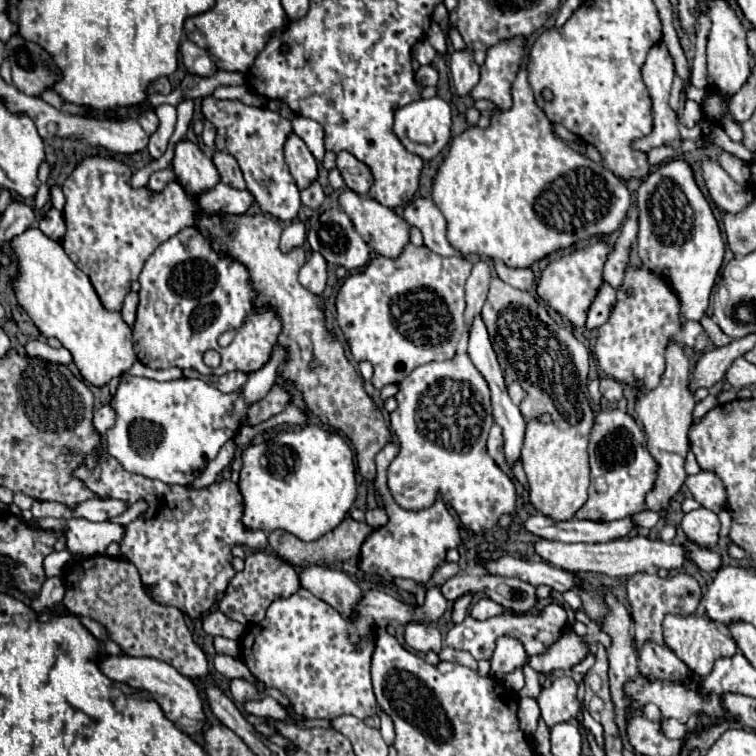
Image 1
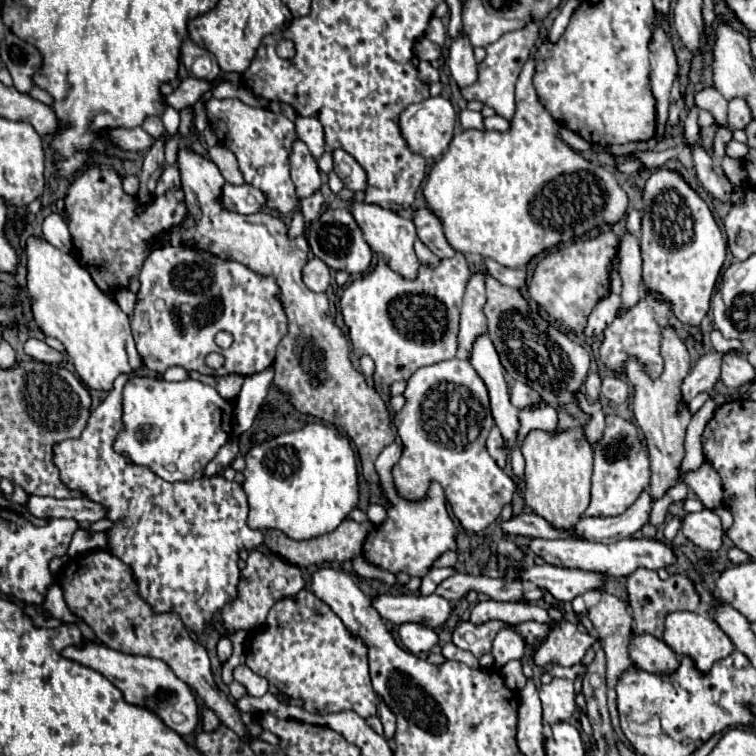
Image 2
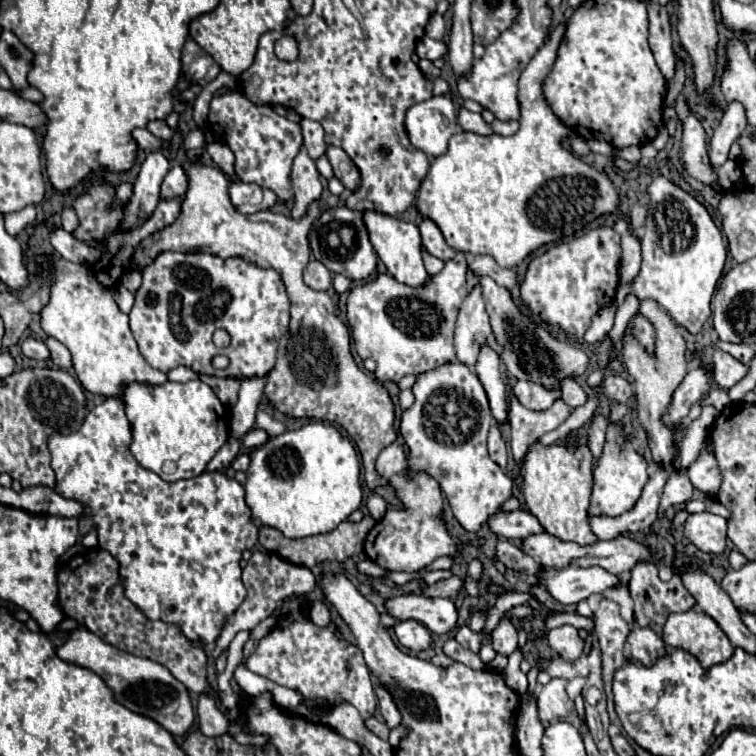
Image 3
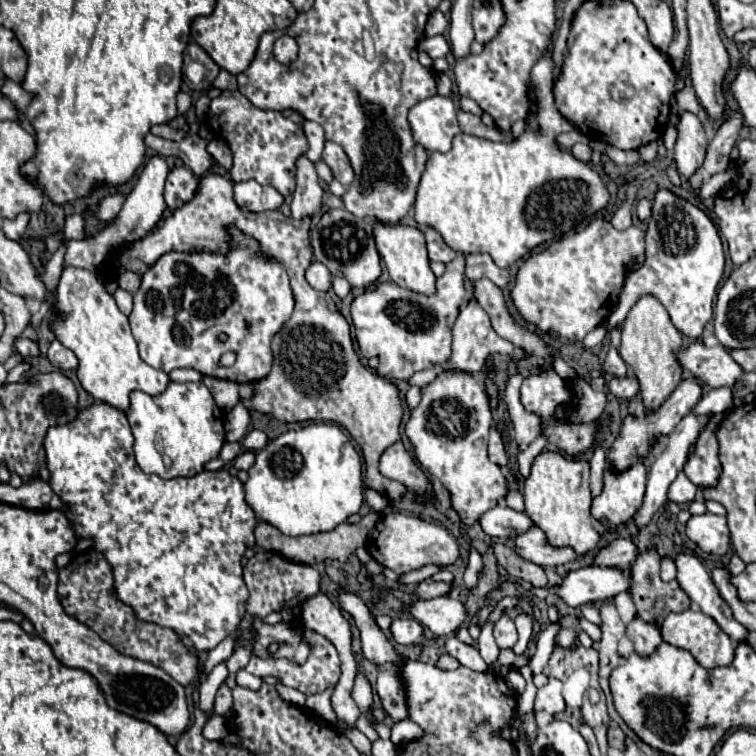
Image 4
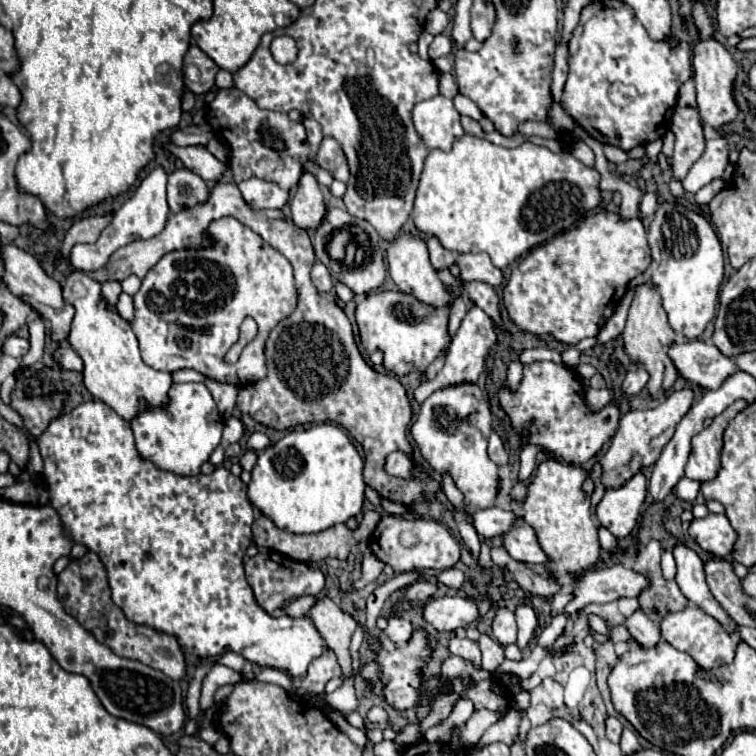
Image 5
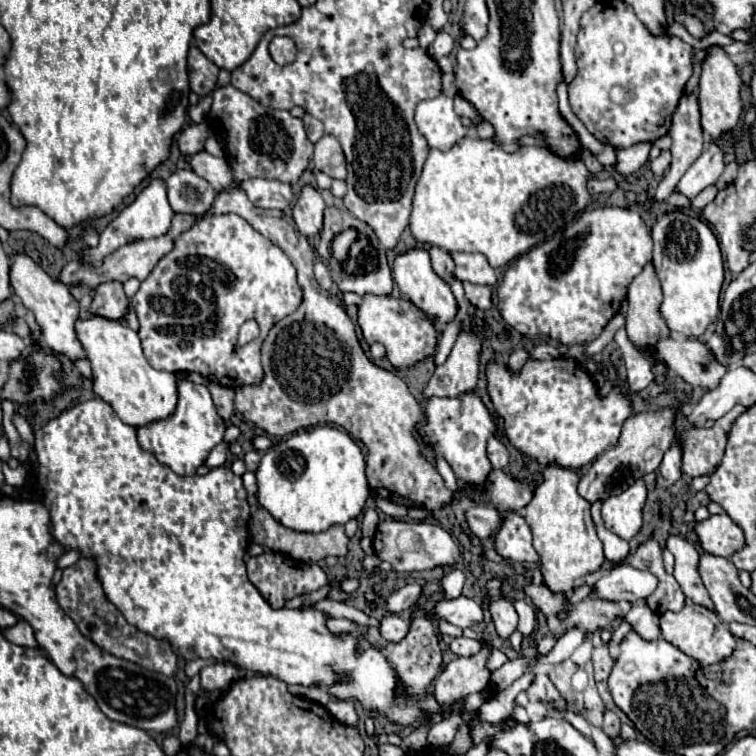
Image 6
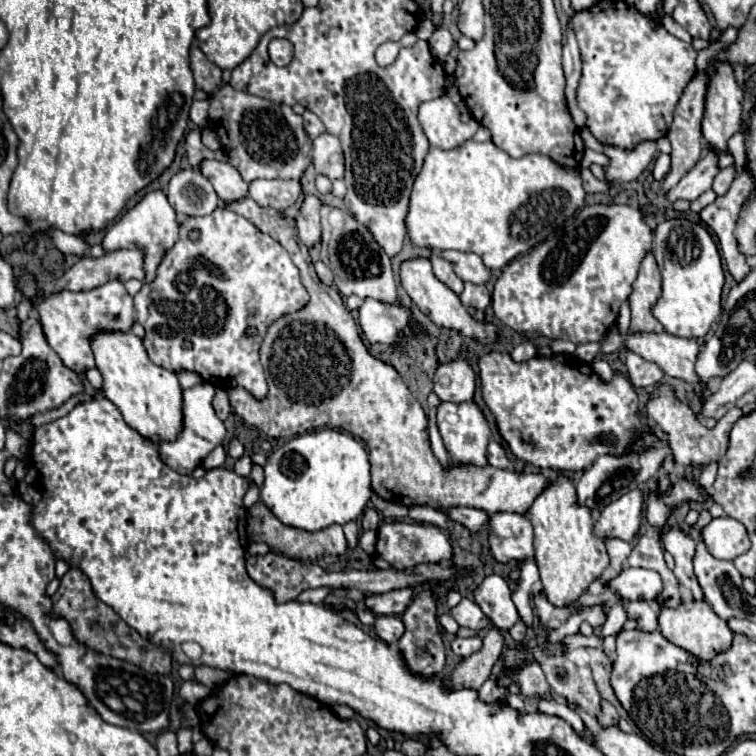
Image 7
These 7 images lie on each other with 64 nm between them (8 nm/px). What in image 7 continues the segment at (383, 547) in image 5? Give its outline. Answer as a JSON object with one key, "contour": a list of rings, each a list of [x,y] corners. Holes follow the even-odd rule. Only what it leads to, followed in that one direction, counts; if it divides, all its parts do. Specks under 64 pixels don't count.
{"contour":[[[388,522],[377,530],[376,556],[390,562],[396,570],[414,568],[414,564],[438,564],[454,554],[452,542],[444,530],[428,523]]]}

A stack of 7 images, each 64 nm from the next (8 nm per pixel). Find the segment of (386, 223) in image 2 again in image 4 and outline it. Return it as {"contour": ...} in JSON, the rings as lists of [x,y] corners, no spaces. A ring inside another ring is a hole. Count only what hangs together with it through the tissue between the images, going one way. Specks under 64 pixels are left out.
{"contour":[[[374,222],[374,242],[376,248],[380,252],[382,262],[386,264],[390,278],[402,286],[402,288],[410,288],[416,290],[420,294],[432,294],[436,290],[436,276],[432,274],[430,266],[428,266],[428,252],[426,252],[426,242],[424,242],[424,234],[414,228],[414,226],[404,226],[404,224],[382,224],[382,222]]]}

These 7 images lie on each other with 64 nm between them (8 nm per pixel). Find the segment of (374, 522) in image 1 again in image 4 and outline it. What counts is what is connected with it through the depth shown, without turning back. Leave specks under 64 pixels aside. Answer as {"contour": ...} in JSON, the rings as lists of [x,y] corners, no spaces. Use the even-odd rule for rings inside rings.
{"contour":[[[368,490],[368,492],[366,492],[366,502],[368,502],[368,506],[370,506],[374,512],[378,512],[378,514],[382,514],[382,512],[386,510],[386,506],[388,506],[388,498],[386,498],[384,494],[376,492],[376,490]]]}

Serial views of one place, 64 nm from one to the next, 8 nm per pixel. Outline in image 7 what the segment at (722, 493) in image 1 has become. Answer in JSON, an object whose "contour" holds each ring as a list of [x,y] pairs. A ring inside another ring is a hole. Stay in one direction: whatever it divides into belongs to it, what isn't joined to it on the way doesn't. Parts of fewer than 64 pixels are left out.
{"contour":[[[660,386],[656,394],[648,402],[648,418],[666,434],[666,440],[672,448],[674,460],[682,466],[692,466],[692,468],[702,468],[712,462],[720,462],[720,458],[726,454],[728,448],[728,436],[732,430],[732,424],[742,416],[740,408],[732,408],[726,416],[722,416],[714,428],[706,428],[698,422],[696,414],[690,410],[690,406],[682,404],[680,400],[674,398],[672,386]]]}

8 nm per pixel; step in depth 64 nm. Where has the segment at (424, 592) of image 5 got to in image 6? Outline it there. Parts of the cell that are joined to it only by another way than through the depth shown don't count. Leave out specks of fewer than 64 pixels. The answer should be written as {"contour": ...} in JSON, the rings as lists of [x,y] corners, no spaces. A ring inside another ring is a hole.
{"contour":[[[408,584],[400,590],[394,590],[388,598],[386,598],[386,610],[392,612],[392,614],[398,614],[398,612],[404,612],[408,608],[412,608],[418,598],[422,594],[422,586],[420,584]]]}

